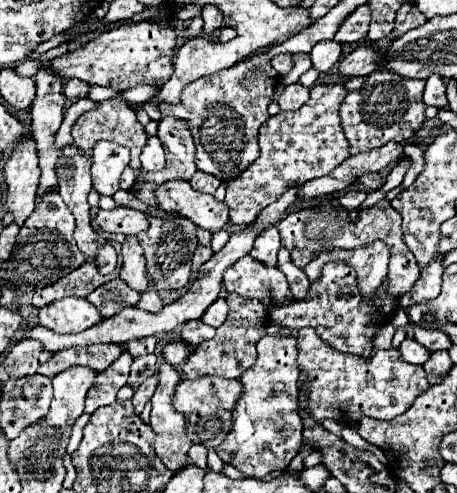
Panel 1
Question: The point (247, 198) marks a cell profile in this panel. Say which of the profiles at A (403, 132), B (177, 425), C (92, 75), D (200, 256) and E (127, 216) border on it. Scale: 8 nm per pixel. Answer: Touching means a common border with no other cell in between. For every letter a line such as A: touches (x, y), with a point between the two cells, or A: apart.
A: touches (341, 125)
B: apart
C: apart
D: apart
E: apart

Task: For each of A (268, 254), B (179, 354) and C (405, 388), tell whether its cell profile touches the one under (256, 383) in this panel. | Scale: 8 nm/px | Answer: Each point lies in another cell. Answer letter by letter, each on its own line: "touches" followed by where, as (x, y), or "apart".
A: apart
B: apart
C: touches (296, 354)

